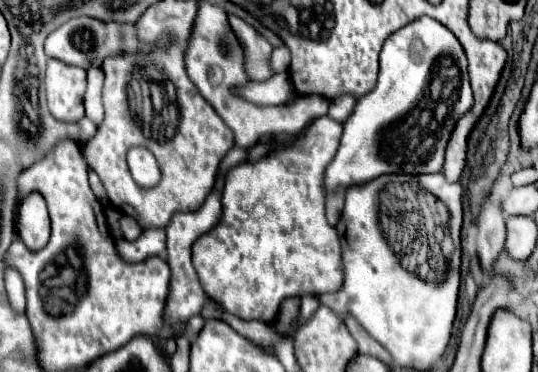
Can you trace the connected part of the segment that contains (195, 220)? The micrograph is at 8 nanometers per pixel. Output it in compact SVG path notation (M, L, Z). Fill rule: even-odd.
M217 179L215 189L209 193L205 203L195 213L173 215L171 223L167 225L167 263L171 267L171 283L169 283L169 303L165 303L165 315L169 315L169 323L177 323L177 319L187 323L191 315L201 315L203 307L211 303L211 297L205 295L205 289L201 287L197 273L191 265L191 243L217 223L221 215L221 189L223 179Z

